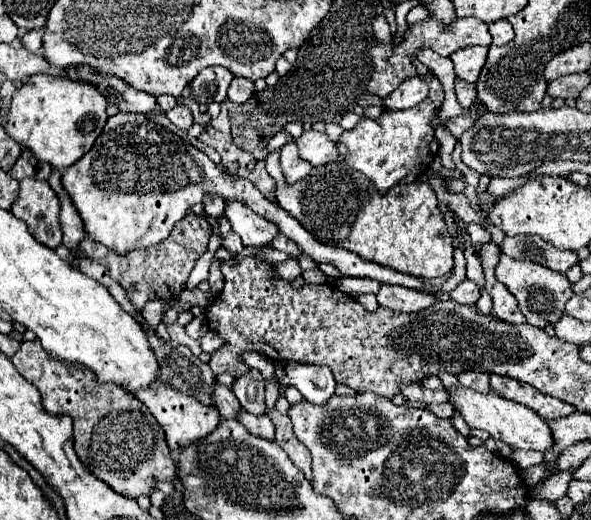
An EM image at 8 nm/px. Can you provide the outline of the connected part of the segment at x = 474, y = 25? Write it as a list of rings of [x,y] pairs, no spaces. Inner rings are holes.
[[[428,17],[424,21],[418,21],[414,25],[408,25],[406,31],[402,33],[402,39],[398,43],[398,47],[394,47],[394,43],[382,45],[376,39],[372,39],[372,75],[366,81],[366,89],[364,93],[373,93],[379,97],[386,97],[393,92],[400,81],[404,81],[406,77],[414,75],[414,59],[418,57],[418,53],[426,47],[432,49],[434,53],[442,55],[442,57],[450,57],[454,51],[470,47],[470,45],[482,45],[482,47],[490,47],[492,37],[488,33],[488,25],[476,17],[456,17],[456,21],[452,21],[450,25],[444,25],[440,19]]]

